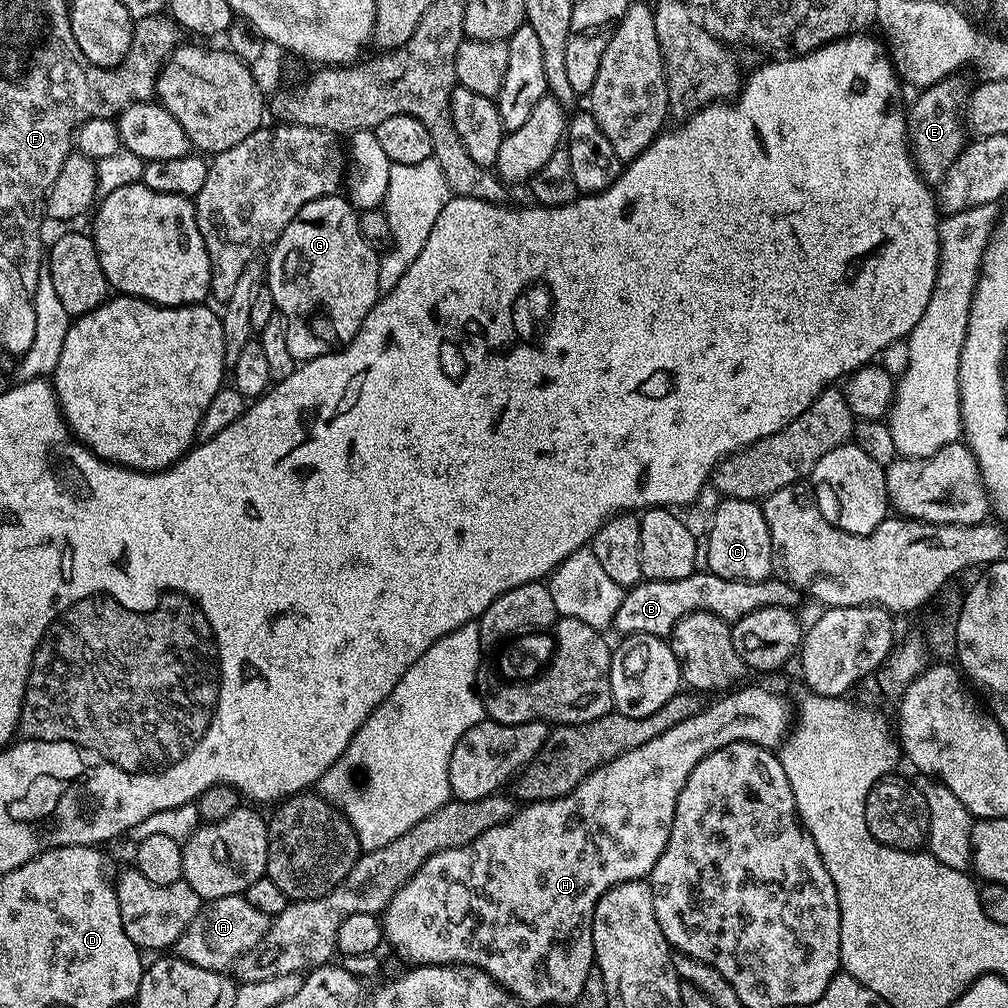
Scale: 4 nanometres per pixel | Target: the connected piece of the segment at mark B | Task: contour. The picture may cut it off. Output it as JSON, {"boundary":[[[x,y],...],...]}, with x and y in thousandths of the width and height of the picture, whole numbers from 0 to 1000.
{"boundary":[[[691,565],[681,573],[672,575],[644,575],[636,574],[635,578],[622,584],[617,597],[611,606],[609,616],[610,626],[615,626],[616,632],[628,631],[629,629],[649,629],[650,631],[666,632],[667,622],[681,609],[686,607],[703,607],[712,613],[728,617],[748,605],[756,605],[760,601],[772,601],[773,603],[791,602],[790,598],[796,595],[795,588],[777,573],[763,573],[752,577],[740,577],[739,575],[725,575],[724,573],[712,573],[712,569],[701,565]]]}

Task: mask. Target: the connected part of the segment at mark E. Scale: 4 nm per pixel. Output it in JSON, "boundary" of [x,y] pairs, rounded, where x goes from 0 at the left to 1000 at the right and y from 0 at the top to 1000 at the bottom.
{"boundary":[[[956,73],[942,74],[929,84],[916,88],[911,94],[913,96],[906,103],[904,100],[900,108],[901,146],[905,148],[905,160],[909,162],[909,168],[922,185],[932,184],[958,144],[958,123],[953,116],[952,119],[948,116],[948,110],[951,107],[953,110],[961,87],[962,82]]]}

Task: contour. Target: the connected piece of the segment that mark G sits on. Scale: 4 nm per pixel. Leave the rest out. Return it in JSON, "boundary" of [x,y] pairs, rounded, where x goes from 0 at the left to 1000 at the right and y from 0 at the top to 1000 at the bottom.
{"boundary":[[[330,192],[327,194],[316,194],[308,200],[304,200],[300,204],[300,208],[296,208],[296,212],[292,212],[292,216],[289,220],[276,231],[273,238],[274,243],[270,246],[270,255],[264,258],[264,284],[272,296],[274,308],[279,310],[284,315],[284,343],[288,346],[288,351],[296,359],[301,359],[311,357],[316,353],[322,353],[328,349],[337,348],[342,341],[348,339],[355,331],[355,327],[359,323],[363,312],[367,312],[367,308],[373,303],[373,299],[376,298],[379,293],[377,285],[375,284],[377,254],[375,253],[374,247],[365,242],[363,236],[359,236],[354,207],[350,206],[340,193]]]}

